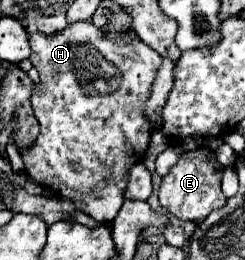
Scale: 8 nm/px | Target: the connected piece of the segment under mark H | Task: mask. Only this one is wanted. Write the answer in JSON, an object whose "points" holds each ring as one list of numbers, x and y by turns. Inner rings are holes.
{"points":[[74,22,56,34,30,34,30,62,40,74,40,82,32,86,32,108,40,122,40,134,34,146,22,152,26,172,40,184,54,190,58,196,82,204,82,212,98,222,112,220,124,202,124,186,104,186,116,182,124,184,126,172,142,160,150,142,150,124,142,114,154,74,162,64,162,56,146,46,142,40,128,44,106,36,90,22]]}

